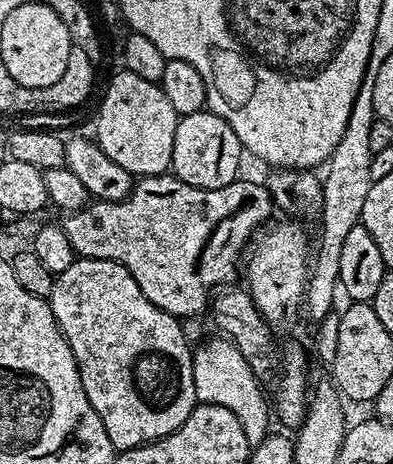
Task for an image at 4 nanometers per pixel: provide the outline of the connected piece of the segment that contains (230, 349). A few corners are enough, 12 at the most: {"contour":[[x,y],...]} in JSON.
{"contour":[[229,337],[193,351],[197,402],[239,417],[249,444],[271,431],[258,377]]}

